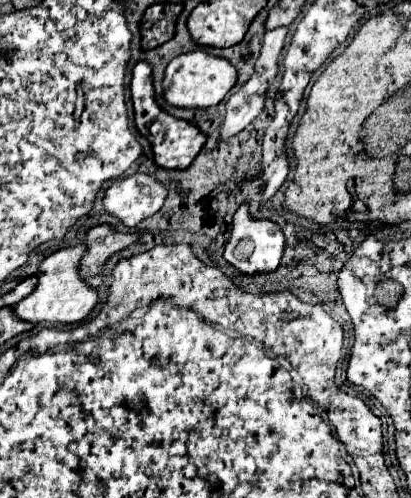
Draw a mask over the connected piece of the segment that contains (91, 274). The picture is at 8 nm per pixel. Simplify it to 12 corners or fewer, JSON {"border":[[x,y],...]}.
{"border":[[109,224],[87,234],[79,274],[93,288],[103,282],[105,262],[139,240]]}

